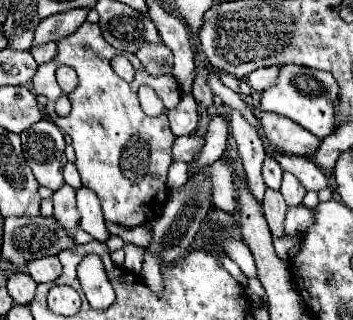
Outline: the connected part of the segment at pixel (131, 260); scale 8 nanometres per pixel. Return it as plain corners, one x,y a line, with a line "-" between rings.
124,242
122,248
126,255
126,264
124,264
125,269
128,269
128,271
132,271
133,273
139,275
142,269
145,249
141,249
141,247
129,242

